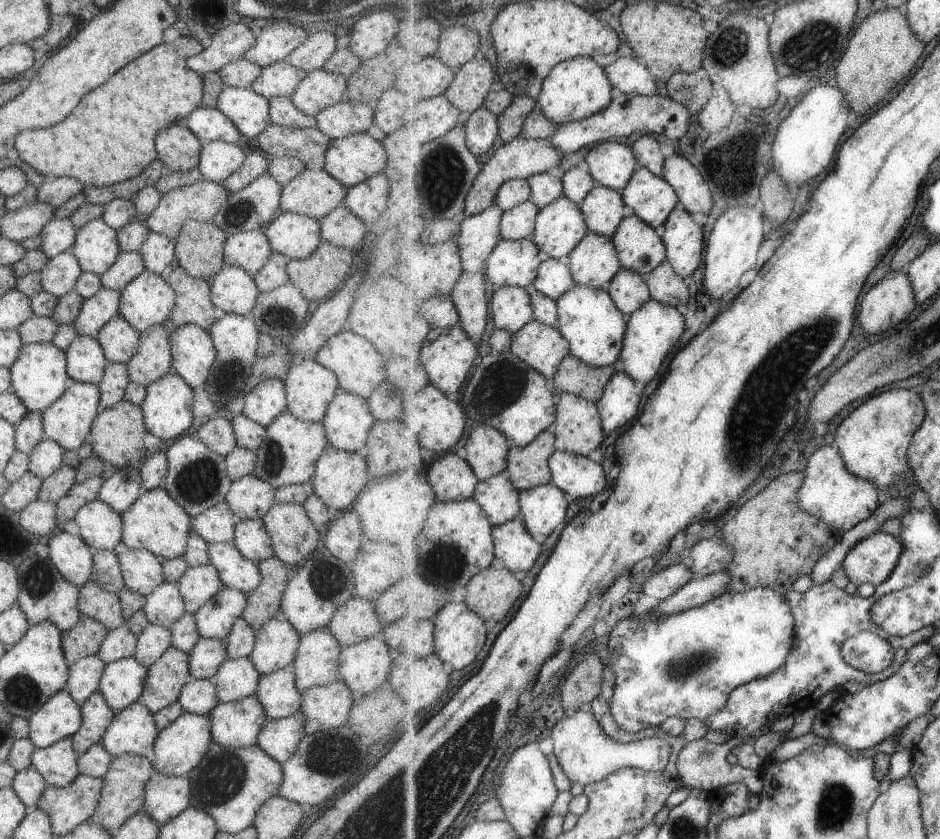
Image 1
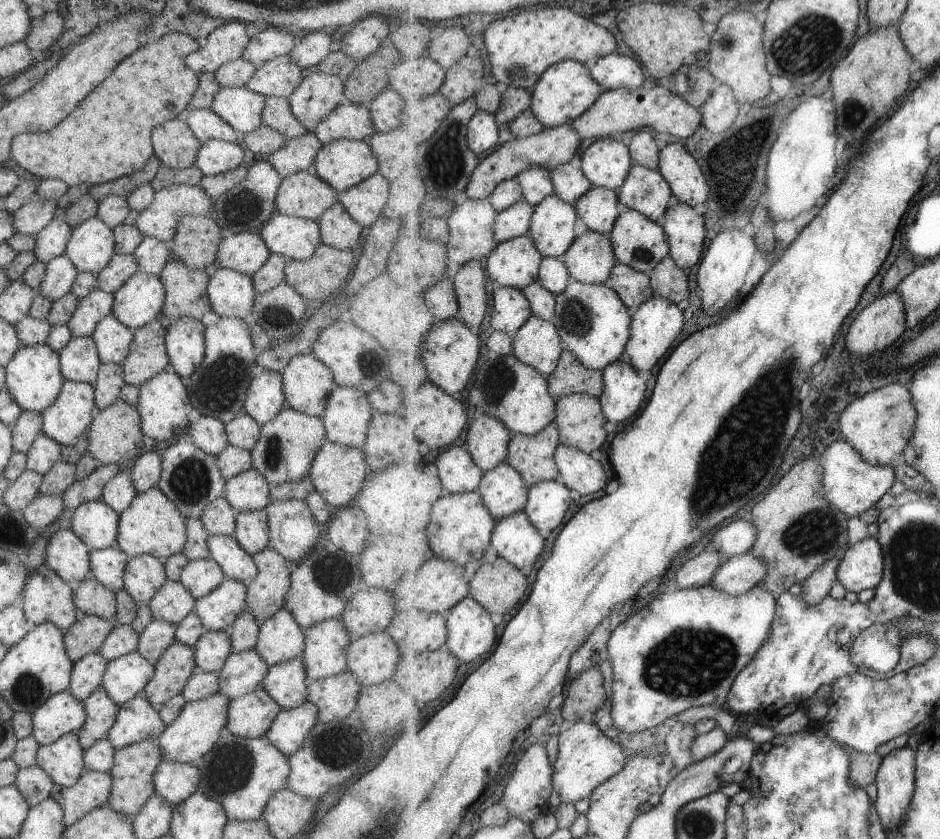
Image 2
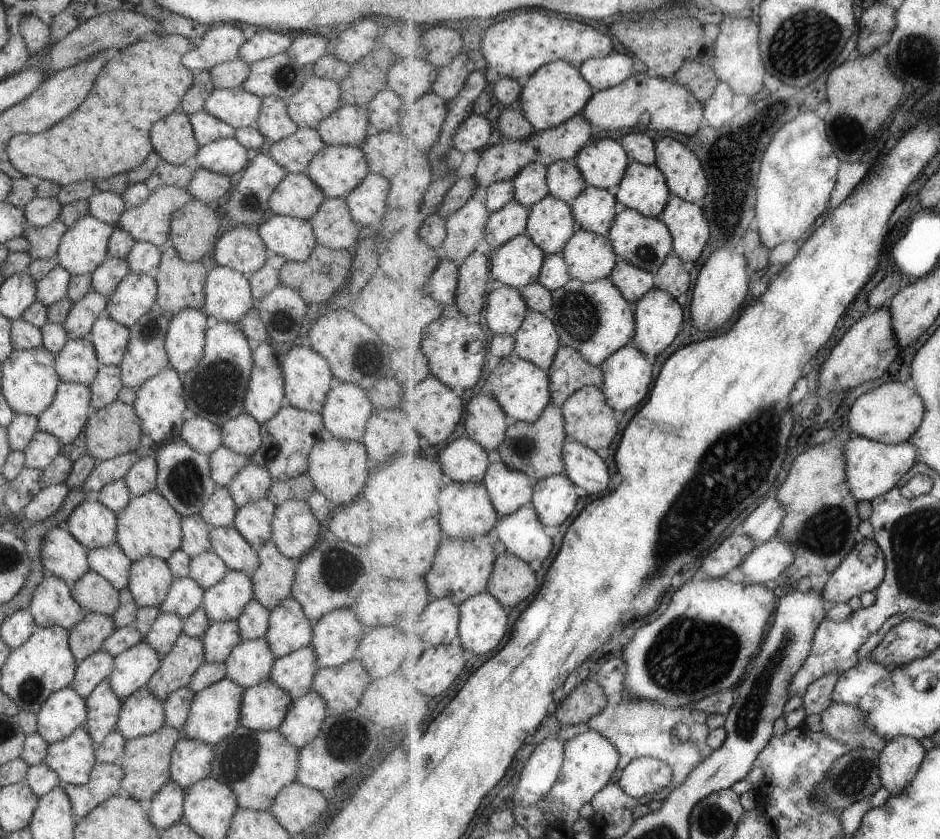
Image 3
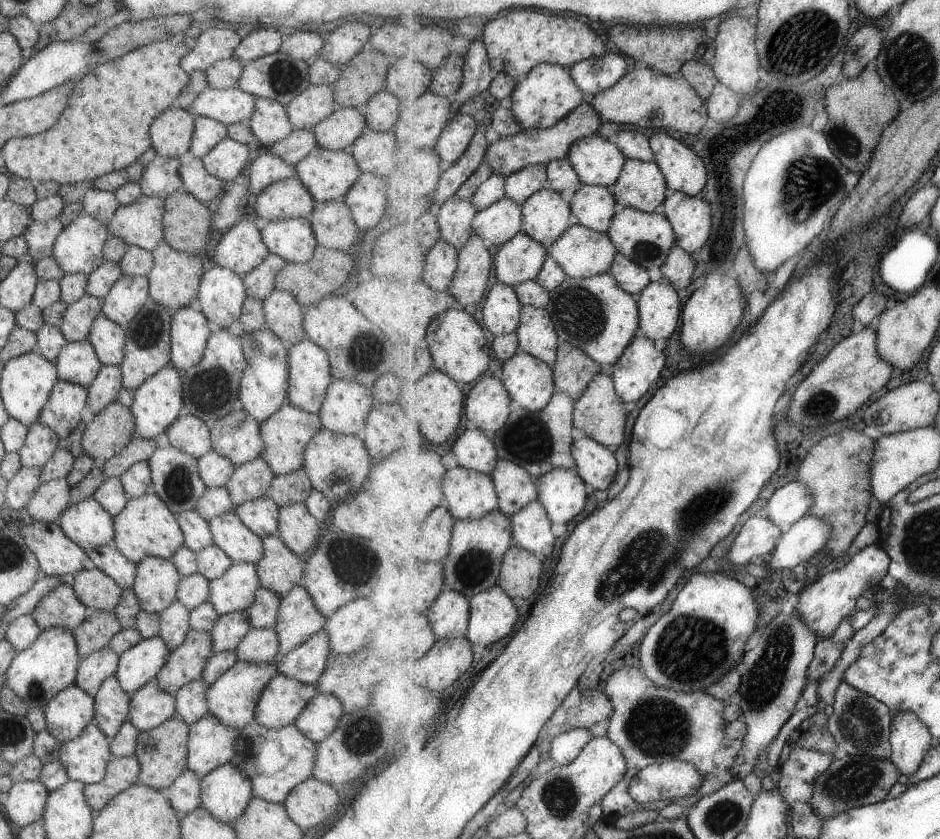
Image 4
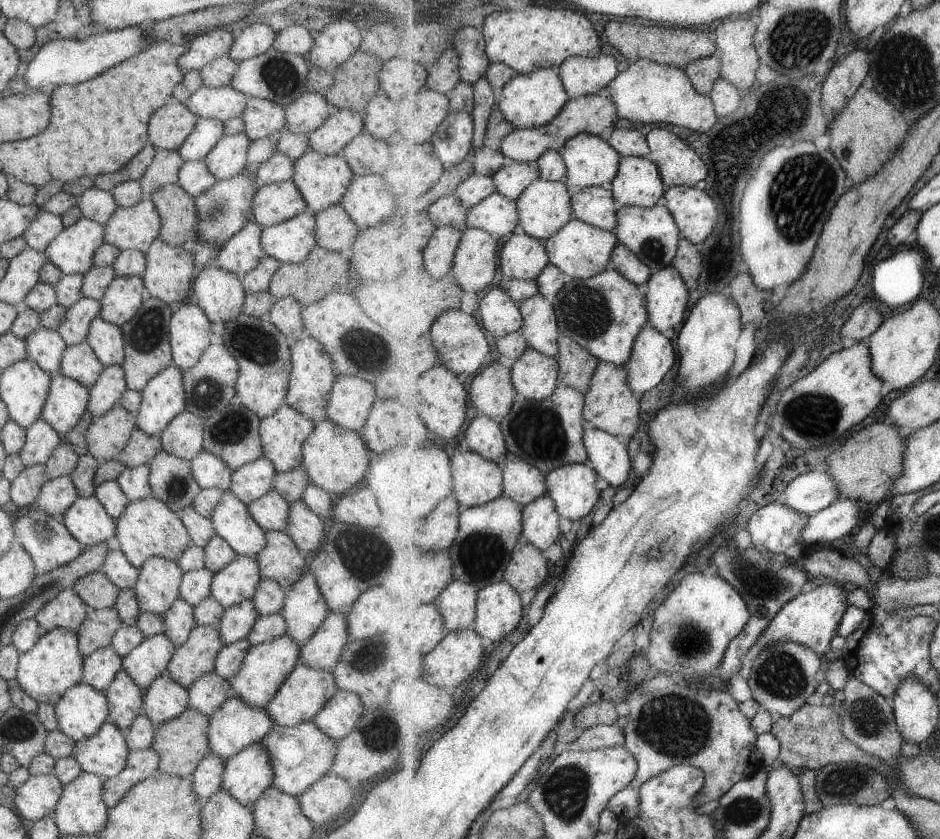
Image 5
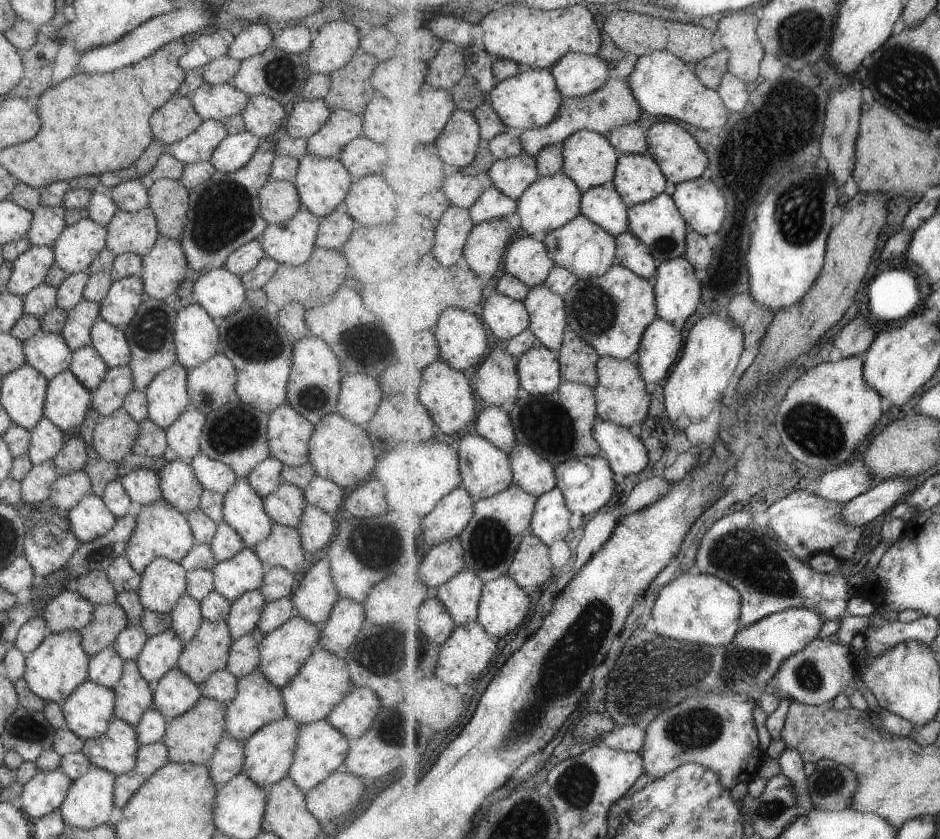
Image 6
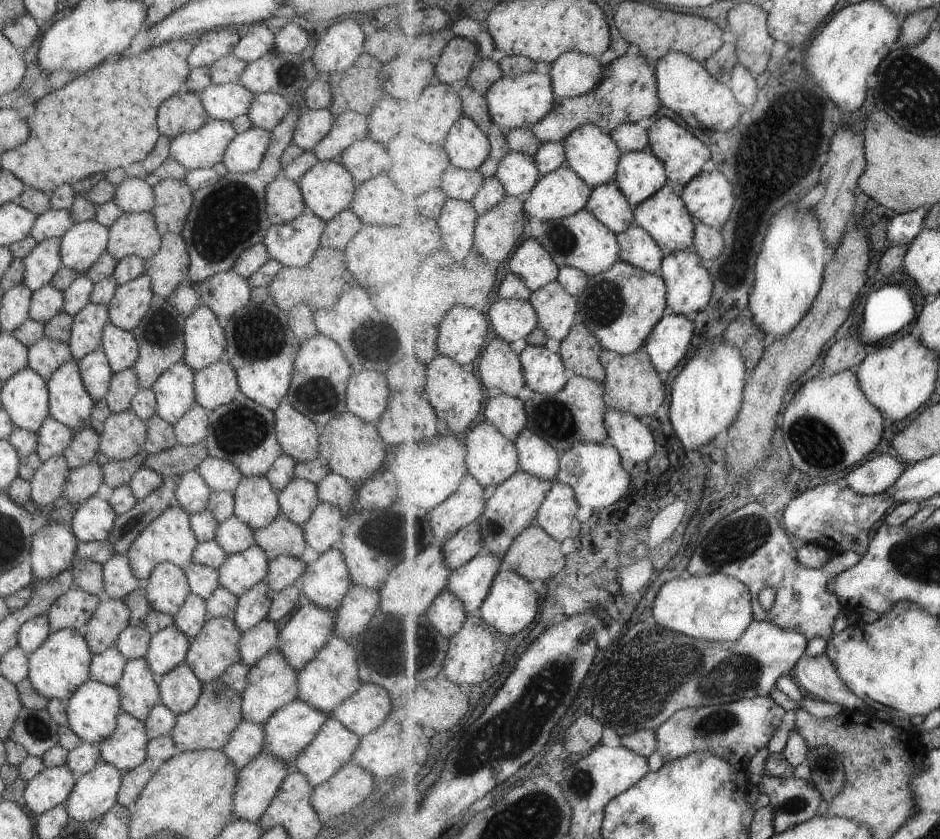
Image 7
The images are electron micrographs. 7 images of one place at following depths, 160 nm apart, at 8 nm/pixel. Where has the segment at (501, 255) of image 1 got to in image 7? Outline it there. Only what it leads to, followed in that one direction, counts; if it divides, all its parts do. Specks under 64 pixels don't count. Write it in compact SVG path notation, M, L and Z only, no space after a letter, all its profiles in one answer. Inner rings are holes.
M532 238L519 246L508 264L509 271L519 276L532 292L559 278L559 267L553 256L541 242Z

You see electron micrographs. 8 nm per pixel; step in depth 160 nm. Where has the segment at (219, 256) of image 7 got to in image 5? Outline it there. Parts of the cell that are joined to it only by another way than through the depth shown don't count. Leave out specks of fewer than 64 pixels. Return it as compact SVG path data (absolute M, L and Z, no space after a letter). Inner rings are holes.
M243 172L228 179L216 180L206 191L193 197L195 213L195 245L219 248L246 222L247 208L256 191L256 178Z

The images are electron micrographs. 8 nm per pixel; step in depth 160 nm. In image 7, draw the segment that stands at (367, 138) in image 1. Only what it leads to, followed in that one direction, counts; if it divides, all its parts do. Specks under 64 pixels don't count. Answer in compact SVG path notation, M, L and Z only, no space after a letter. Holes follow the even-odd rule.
M319 161L296 183L304 208L328 222L350 206L354 196L352 178L336 161Z

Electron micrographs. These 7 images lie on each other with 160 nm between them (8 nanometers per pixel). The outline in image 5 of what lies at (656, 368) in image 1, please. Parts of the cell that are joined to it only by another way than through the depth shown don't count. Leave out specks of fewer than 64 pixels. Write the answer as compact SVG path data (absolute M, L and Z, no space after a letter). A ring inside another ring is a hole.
M667 267L652 274L642 288L647 295L651 324L657 330L665 332L681 326L687 320L689 290L677 267Z

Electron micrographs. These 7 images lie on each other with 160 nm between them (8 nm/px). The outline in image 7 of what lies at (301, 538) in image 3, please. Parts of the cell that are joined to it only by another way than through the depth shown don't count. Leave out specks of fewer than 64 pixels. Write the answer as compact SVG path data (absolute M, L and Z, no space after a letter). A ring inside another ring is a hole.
M318 503L311 515L300 525L305 545L322 554L341 538L345 512L327 503Z

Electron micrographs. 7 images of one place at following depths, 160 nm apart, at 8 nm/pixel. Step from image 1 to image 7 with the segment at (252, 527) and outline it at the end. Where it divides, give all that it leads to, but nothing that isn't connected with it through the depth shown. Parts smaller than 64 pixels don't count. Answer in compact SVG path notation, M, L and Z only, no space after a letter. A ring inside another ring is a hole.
M292 479L277 492L279 515L299 526L309 518L318 503L315 485L305 480Z

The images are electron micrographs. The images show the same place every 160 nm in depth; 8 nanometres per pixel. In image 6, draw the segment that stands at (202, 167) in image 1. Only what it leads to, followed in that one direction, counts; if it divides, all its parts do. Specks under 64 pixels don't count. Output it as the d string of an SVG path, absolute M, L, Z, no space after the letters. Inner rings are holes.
M247 131L226 135L218 146L215 146L213 154L208 162L215 172L233 173L247 165L249 158L253 156L260 144L259 138Z

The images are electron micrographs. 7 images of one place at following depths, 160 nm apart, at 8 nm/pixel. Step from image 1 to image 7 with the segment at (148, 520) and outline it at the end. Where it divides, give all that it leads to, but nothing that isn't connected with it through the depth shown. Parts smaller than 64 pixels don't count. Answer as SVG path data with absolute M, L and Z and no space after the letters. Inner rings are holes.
M177 504L167 506L155 520L148 524L143 531L129 544L127 551L123 555L127 558L128 566L134 578L144 582L149 576L151 568L161 562L169 562L181 568L189 564L189 558L193 553L193 548L197 546L197 540L191 533L188 526L188 516Z

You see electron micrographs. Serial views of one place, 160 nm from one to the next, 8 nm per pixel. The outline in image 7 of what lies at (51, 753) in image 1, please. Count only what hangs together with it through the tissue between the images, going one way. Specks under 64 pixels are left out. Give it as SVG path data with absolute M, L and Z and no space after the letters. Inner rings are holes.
M120 712L115 730L96 744L99 762L102 761L126 773L145 761L147 742L143 724Z

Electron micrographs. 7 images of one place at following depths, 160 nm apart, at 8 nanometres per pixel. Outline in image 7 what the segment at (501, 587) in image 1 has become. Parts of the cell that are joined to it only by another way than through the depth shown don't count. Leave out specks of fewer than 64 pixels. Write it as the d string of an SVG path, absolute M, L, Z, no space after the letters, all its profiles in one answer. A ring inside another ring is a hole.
M534 525L511 546L501 569L517 572L529 582L549 581L567 566L561 542Z

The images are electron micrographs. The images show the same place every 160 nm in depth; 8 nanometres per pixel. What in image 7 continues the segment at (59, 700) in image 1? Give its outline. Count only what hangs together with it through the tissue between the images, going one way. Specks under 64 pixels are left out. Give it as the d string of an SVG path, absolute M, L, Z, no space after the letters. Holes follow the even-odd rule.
M88 679L79 686L65 704L66 726L82 742L99 744L113 730L119 710L119 694L117 690L110 685L105 685Z

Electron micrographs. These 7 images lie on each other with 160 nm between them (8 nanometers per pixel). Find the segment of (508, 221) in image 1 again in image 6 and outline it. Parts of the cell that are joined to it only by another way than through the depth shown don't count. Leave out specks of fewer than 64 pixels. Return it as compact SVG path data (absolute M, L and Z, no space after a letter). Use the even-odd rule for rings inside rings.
M493 185L469 210L474 224L481 225L483 222L507 220L506 216L516 208L518 208L518 202Z

